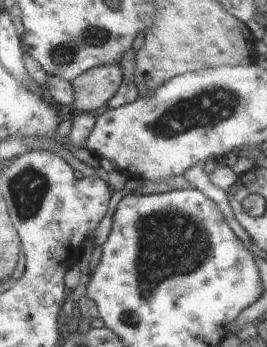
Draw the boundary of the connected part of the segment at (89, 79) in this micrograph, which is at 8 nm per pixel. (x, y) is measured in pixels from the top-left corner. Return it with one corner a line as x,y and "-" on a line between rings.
119,64
92,67
79,74
72,82
73,110
98,113
106,107
122,82

